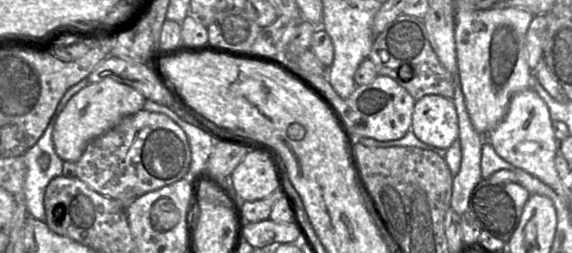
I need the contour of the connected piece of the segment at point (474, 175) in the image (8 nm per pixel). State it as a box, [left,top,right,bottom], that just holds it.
[450,82,484,216]

